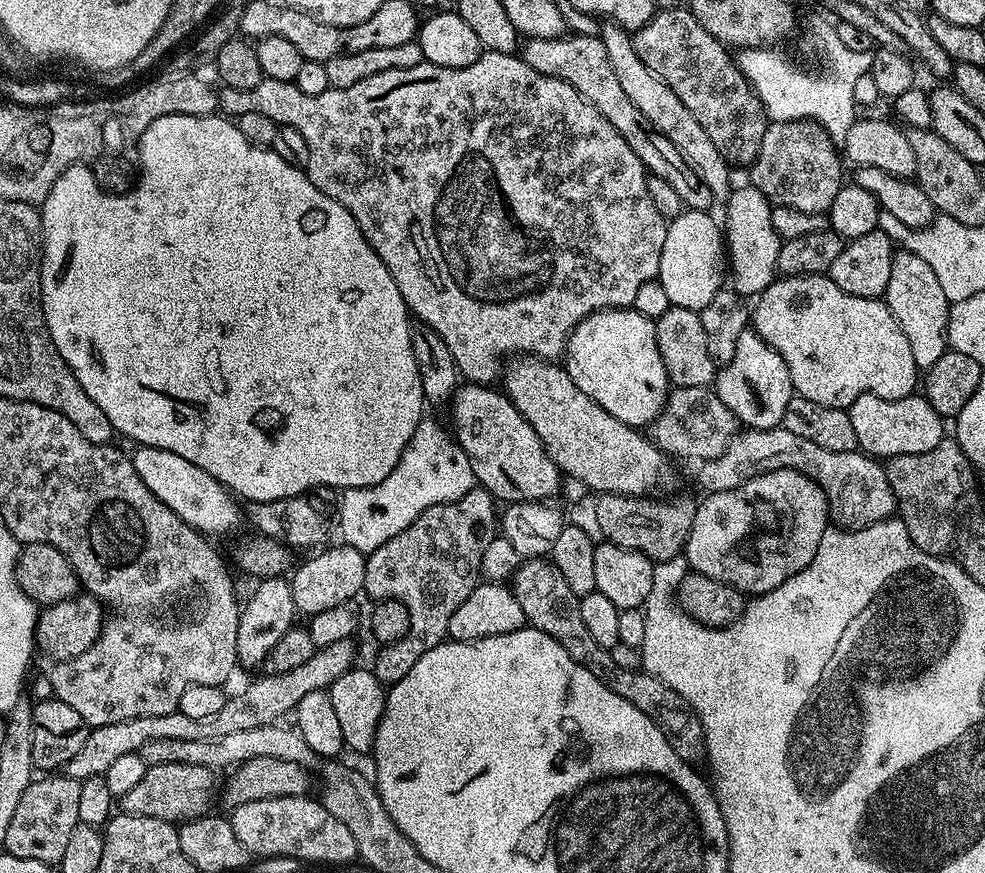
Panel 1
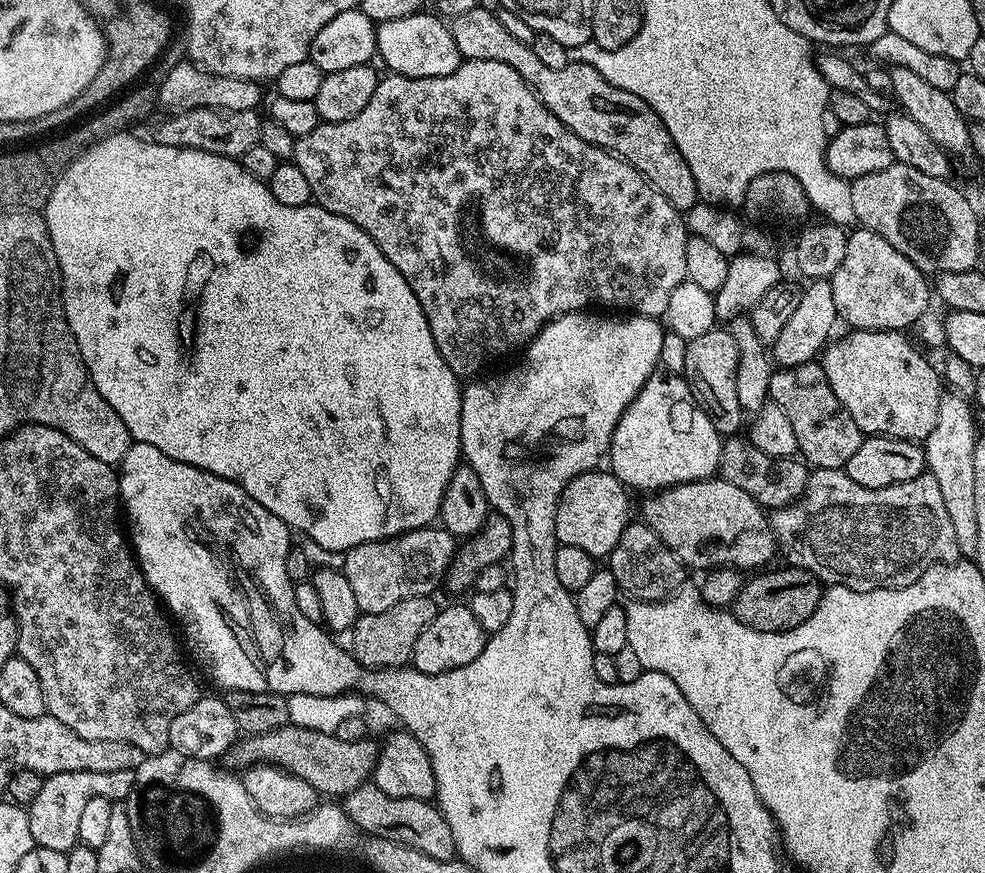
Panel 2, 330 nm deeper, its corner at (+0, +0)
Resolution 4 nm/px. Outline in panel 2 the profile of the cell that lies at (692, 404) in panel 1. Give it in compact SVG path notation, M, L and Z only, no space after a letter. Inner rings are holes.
M740 438L725 439L720 449L718 472L726 482L734 482L738 490L746 490L746 494L750 494L750 498L757 500L765 510L785 508L800 499L800 495L806 490L810 471L807 463L796 458L773 460L772 457L762 454L762 450L758 450L758 446L754 446L751 440L736 439Z

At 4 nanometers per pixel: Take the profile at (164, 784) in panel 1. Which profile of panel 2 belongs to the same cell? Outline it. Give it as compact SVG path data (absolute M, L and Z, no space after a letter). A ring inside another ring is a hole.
M293 726L268 733L266 743L267 763L285 768L290 774L302 778L302 782L310 782L316 793L324 798L343 798L358 790L358 786L369 783L372 780L372 772L376 769L381 747L379 743L372 741L372 738L358 742L342 742L342 738L333 733Z

